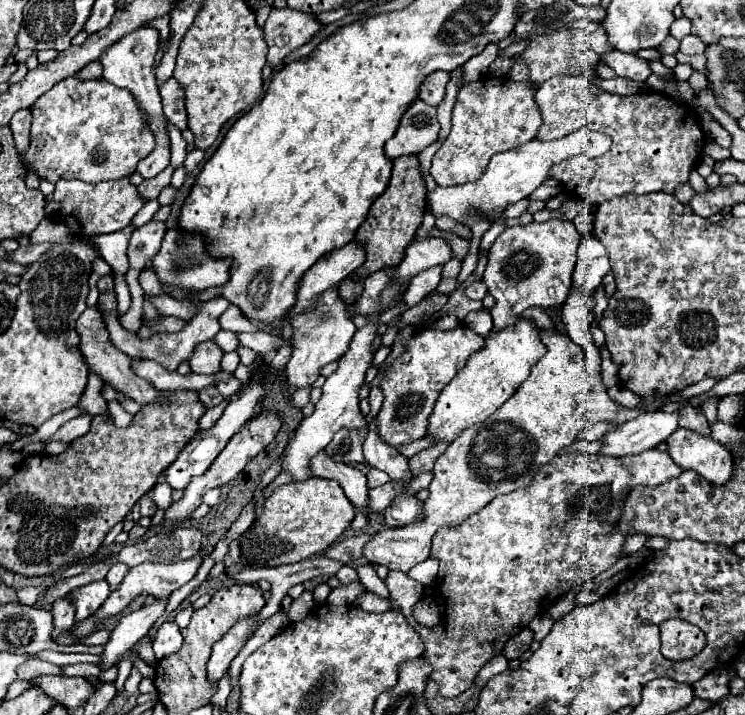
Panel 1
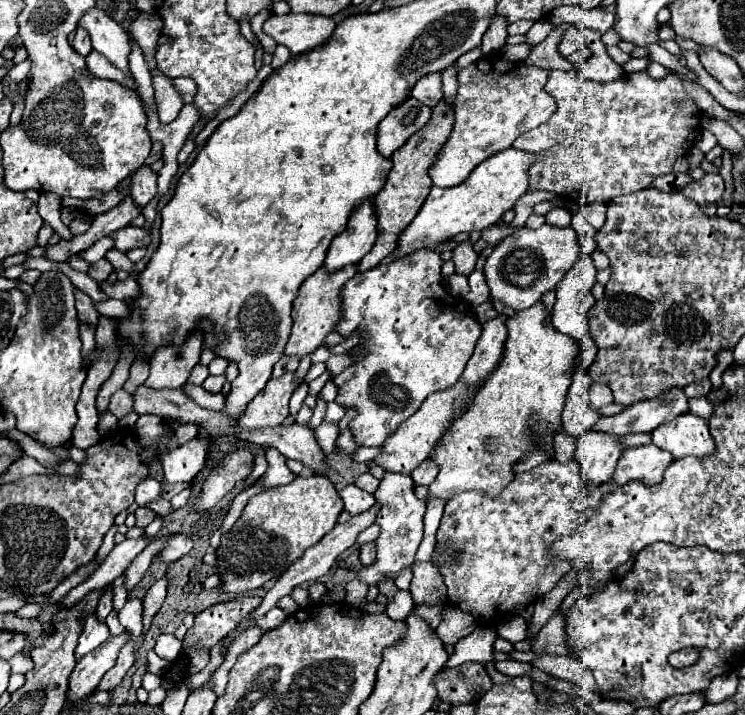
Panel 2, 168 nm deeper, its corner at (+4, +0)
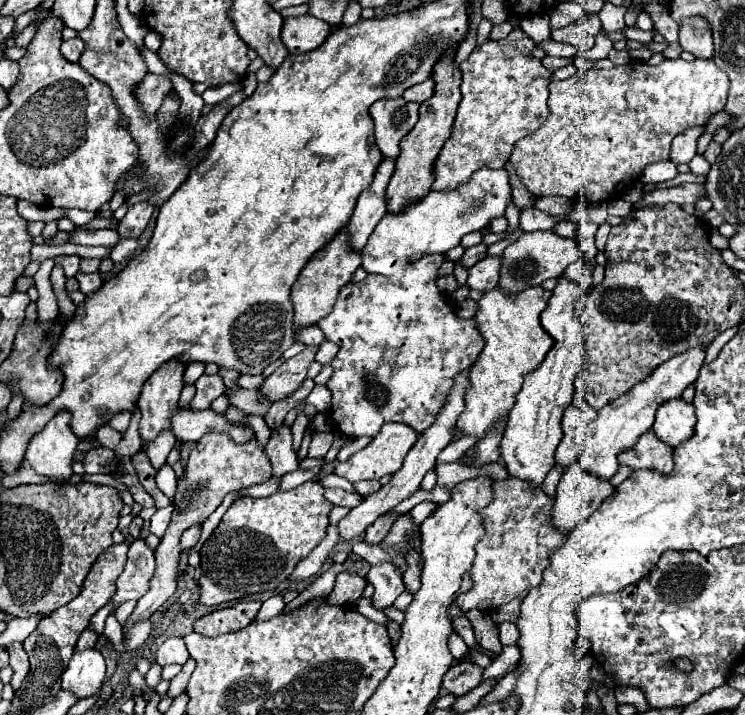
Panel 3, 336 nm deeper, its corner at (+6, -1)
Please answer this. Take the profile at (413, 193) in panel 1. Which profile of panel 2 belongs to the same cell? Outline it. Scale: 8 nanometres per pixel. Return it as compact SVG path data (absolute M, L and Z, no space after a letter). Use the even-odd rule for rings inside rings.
M440 102L438 106L434 106L432 110L432 118L428 122L428 130L420 130L414 138L410 138L410 142L406 142L406 146L402 146L402 150L398 150L392 156L392 170L388 174L388 180L384 184L384 188L374 196L372 206L376 218L378 218L378 238L372 246L372 250L358 262L358 270L366 272L374 266L380 264L380 260L384 260L390 252L394 252L398 248L398 238L402 234L402 230L414 220L414 216L418 214L420 206L424 204L432 182L428 176L428 166L434 162L434 156L438 154L438 150L442 148L442 144L448 140L448 134L452 130L452 108L446 108L444 102Z

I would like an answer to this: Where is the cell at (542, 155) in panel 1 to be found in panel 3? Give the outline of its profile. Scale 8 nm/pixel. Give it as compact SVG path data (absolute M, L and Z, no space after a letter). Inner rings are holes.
M486 167L476 171L476 175L472 175L472 179L456 191L430 191L418 203L410 203L398 213L384 215L384 219L376 225L372 237L360 251L362 267L366 273L388 277L404 271L406 261L420 259L428 253L446 253L448 249L460 245L462 235L470 231L480 231L494 217L504 215L510 197L512 195L506 169L492 171Z

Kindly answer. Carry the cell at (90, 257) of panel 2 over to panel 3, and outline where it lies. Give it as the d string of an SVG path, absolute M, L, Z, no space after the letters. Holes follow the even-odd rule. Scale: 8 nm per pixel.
M70 255L70 257L54 257L56 263L60 263L64 267L64 273L66 277L74 277L76 271L78 271L78 263L80 263L80 257L78 255Z

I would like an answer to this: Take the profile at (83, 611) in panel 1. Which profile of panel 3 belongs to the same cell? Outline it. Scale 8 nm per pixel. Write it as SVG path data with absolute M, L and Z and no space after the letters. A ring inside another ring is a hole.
M94 651L74 653L70 665L62 675L62 689L70 691L76 699L88 699L100 693L106 677L104 657Z

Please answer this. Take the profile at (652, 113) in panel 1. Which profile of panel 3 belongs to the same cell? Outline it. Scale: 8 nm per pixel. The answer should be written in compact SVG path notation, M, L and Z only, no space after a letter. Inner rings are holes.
M664 59L652 67L642 61L630 61L612 69L590 69L582 75L572 75L566 81L550 83L548 117L524 139L516 141L510 163L526 189L536 195L586 197L594 203L616 197L618 191L636 181L648 163L664 161L670 155L672 139L684 129L696 125L694 115L708 115L708 119L722 111L728 95L728 77L710 59L696 59L692 63L682 59Z

